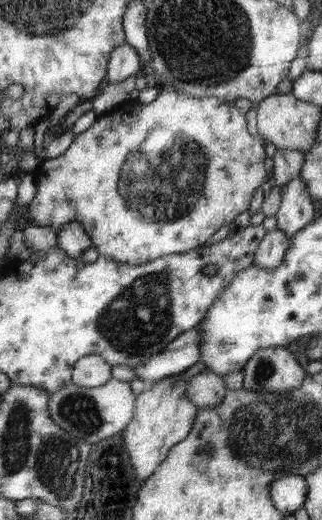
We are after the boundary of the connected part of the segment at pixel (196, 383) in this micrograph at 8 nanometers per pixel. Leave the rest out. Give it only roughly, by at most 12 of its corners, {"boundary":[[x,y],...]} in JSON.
{"boundary":[[201,372],[188,379],[188,398],[213,408],[225,398],[222,375]]}

